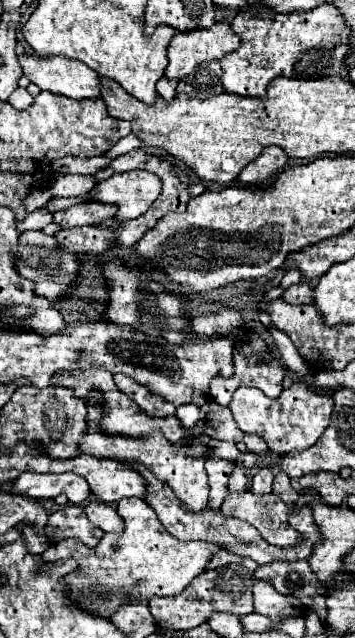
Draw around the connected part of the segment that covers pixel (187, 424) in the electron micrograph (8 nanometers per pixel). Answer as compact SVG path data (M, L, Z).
M181 405L177 409L177 419L181 421L181 427L185 429L186 432L196 424L197 419L199 419L200 409L195 407L195 405Z

